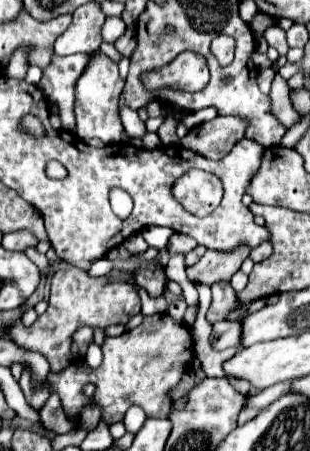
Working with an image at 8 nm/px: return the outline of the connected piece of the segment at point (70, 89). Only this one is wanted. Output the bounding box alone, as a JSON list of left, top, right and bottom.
[39,55,89,134]

